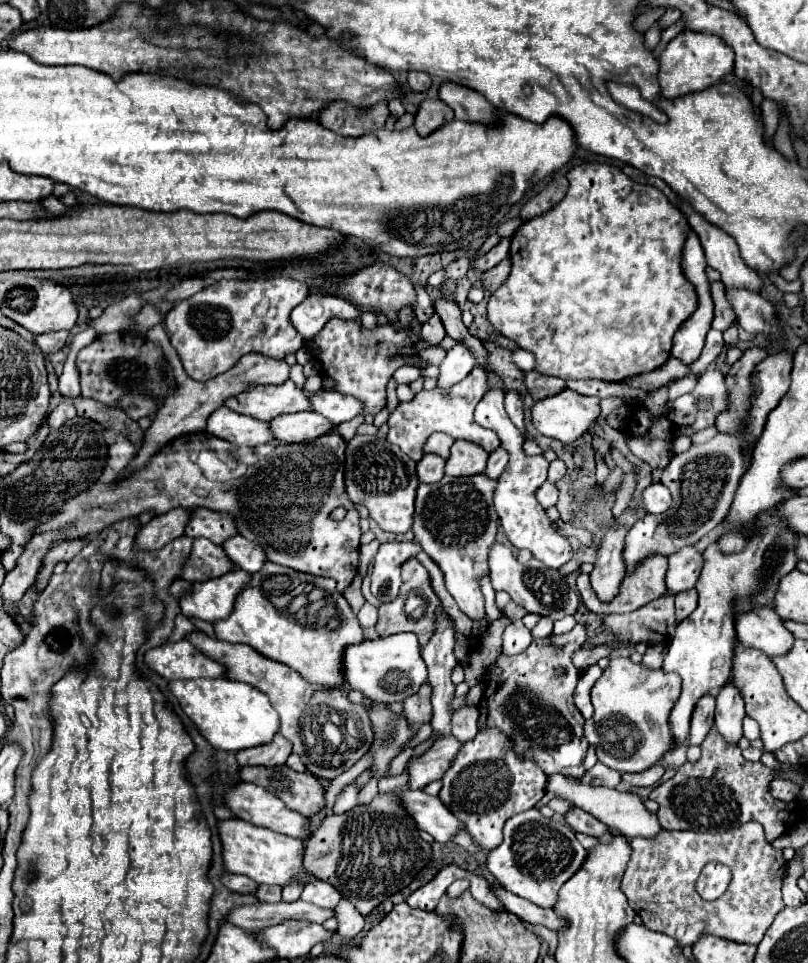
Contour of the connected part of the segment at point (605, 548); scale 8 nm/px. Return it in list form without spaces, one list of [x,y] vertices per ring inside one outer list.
[[[613,526],[605,530],[601,548],[597,550],[595,570],[591,572],[591,586],[597,592],[601,602],[611,602],[625,576],[625,564],[621,560],[623,554],[623,540],[627,530],[621,526]]]

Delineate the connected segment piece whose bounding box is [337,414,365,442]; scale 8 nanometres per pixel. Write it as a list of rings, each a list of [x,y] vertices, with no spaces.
[[[363,414],[361,418],[355,418],[353,422],[343,422],[343,424],[339,424],[339,426],[337,426],[339,436],[341,436],[345,442],[349,442],[349,440],[355,436],[355,430],[357,430],[357,426],[363,422],[363,418],[365,418],[365,414]]]

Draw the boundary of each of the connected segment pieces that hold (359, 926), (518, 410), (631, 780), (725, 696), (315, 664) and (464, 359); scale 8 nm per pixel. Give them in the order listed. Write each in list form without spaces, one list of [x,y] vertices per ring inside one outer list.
[[[347,900],[341,902],[341,906],[335,908],[337,912],[337,922],[339,922],[339,928],[337,928],[337,934],[343,938],[343,942],[349,942],[353,940],[361,930],[363,930],[363,916],[357,912],[357,908],[353,904],[349,904]]]
[[[507,392],[505,394],[505,410],[511,418],[511,422],[519,428],[519,432],[525,436],[525,424],[523,424],[523,402],[517,392]]]
[[[655,764],[653,768],[645,770],[645,772],[639,772],[639,774],[623,774],[621,778],[629,786],[655,786],[661,780],[663,774],[665,774],[665,766],[657,766]]]
[[[733,682],[721,686],[717,694],[715,726],[721,730],[723,738],[729,744],[737,744],[743,736],[743,718],[745,718],[745,700]]]
[[[267,562],[265,570],[253,574],[247,590],[243,590],[237,596],[237,608],[225,622],[215,622],[215,634],[219,640],[225,642],[239,642],[247,644],[253,650],[261,652],[261,656],[287,664],[295,672],[301,674],[311,684],[319,684],[325,688],[345,688],[345,674],[343,674],[343,654],[345,648],[351,644],[363,642],[363,630],[361,624],[347,604],[347,600],[335,590],[335,580],[333,578],[321,578],[323,590],[329,590],[330,596],[334,599],[337,610],[345,611],[343,624],[337,630],[330,630],[327,627],[310,629],[301,626],[290,616],[281,615],[281,612],[273,606],[273,602],[265,594],[277,594],[277,576],[289,576],[293,578],[293,570]]]
[[[455,344],[447,350],[447,356],[439,364],[439,376],[437,376],[437,388],[441,388],[443,394],[449,394],[449,388],[457,382],[461,382],[477,364],[473,362],[473,356],[469,356],[469,350],[465,346]]]

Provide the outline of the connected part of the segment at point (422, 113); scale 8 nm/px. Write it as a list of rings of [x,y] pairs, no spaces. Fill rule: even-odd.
[[[425,100],[415,116],[415,130],[419,136],[429,136],[453,118],[453,110],[443,100]]]

